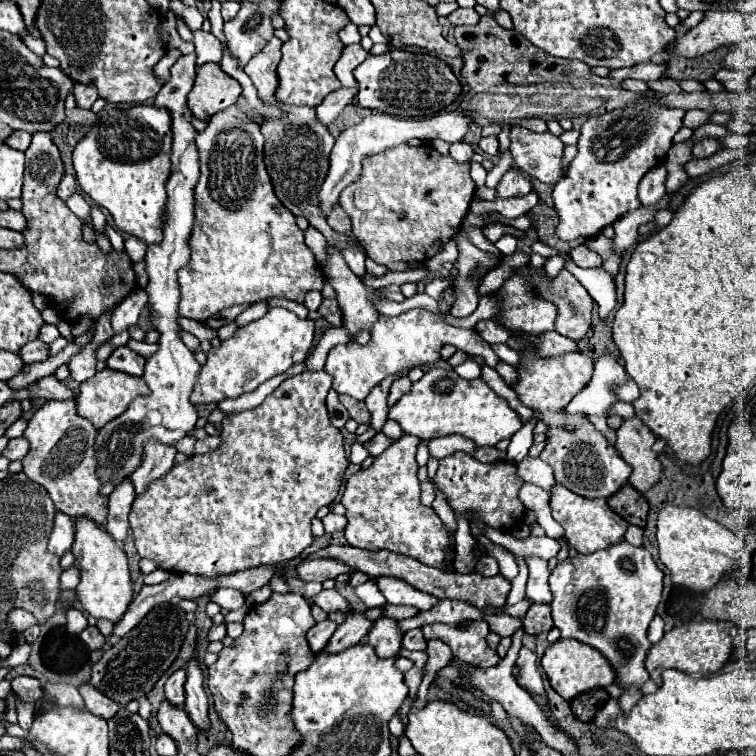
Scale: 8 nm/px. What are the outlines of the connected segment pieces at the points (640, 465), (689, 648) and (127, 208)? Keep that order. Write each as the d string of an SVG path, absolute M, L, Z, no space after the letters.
M638 416L624 420L616 434L618 434L618 440L614 444L616 450L632 466L632 476L628 482L636 490L646 492L650 486L656 484L656 480L662 474L662 466L652 450L656 436L648 432L648 428Z
M702 620L702 622L686 622L680 626L674 626L670 632L662 636L658 644L654 644L646 656L646 670L650 678L660 686L662 678L660 674L668 668L686 672L686 674L712 674L718 672L724 662L730 658L732 648L734 648L734 638L738 636L736 624L730 622L712 622L712 620Z
M136 104L128 110L102 110L98 120L74 148L74 170L80 188L106 208L120 232L132 234L146 244L162 240L166 180L170 176L172 154L172 118L166 108Z

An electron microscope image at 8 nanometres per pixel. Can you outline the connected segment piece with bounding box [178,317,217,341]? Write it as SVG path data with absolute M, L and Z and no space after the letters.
M179 317L178 322L183 330L198 337L200 341L210 341L213 338L217 337L217 331L213 331L210 327L201 322L184 317Z

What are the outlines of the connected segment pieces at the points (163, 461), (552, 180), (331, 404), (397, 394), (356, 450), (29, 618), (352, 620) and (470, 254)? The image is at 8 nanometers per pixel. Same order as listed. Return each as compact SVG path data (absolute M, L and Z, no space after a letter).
M148 440L148 444L144 444L144 460L140 462L140 468L130 476L136 494L142 494L152 480L164 476L172 468L174 456L174 446L168 448L168 444L156 444L156 440Z
M512 126L510 150L514 154L514 164L532 178L544 184L556 184L566 176L562 166L564 144L550 132L536 134L520 126Z
M334 390L328 392L326 404L328 404L328 412L330 412L330 422L332 422L336 428L344 428L344 424L348 422L350 416L348 416L348 410L340 404L338 394L336 394Z
M398 378L394 384L392 384L392 388L390 388L390 396L388 396L388 404L392 406L392 404L396 404L404 394L408 394L410 392L410 388L412 388L412 382L410 382L410 378Z
M354 442L352 444L352 452L350 452L350 462L352 464L362 464L366 458L368 458L368 450L364 448L364 444Z
M12 610L8 614L8 626L14 632L22 632L22 630L34 626L34 624L38 624L38 620L30 612L26 612L26 610Z
M350 612L346 616L346 622L338 626L338 630L334 632L334 636L330 638L328 646L324 648L324 652L340 652L342 648L348 648L352 644L358 644L366 638L366 634L372 628L372 620L368 620L362 612Z
M460 232L456 236L458 240L458 262L456 262L456 280L454 280L454 306L450 308L450 314L456 318L470 316L478 306L478 286L482 278L494 270L500 264L500 256L478 250L468 242L468 238Z

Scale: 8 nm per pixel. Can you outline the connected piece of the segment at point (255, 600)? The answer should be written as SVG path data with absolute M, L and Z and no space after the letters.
M264 586L264 588L260 588L260 590L256 590L256 592L252 592L248 598L246 598L246 604L248 606L254 606L254 604L262 604L264 600L268 600L268 596L272 594L272 590L268 588L268 586Z

